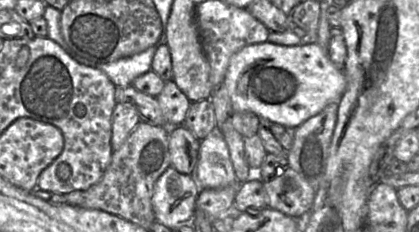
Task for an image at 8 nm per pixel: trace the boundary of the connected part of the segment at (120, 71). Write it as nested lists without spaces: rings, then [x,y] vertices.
[[[162,33],[154,45],[136,55],[106,64],[91,62],[90,65],[104,72],[116,87],[130,86],[135,78],[151,70],[152,60],[158,48],[155,45],[161,41],[161,38]]]

